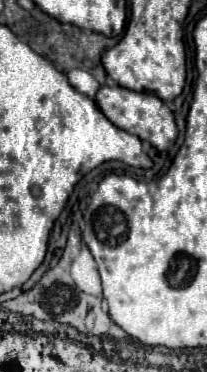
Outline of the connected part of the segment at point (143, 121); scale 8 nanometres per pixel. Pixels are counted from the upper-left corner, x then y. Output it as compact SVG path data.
M101 86L95 100L97 100L97 106L101 108L101 112L117 128L139 136L141 140L155 146L157 150L169 150L175 144L177 126L173 120L173 112L159 96L153 96L149 92L135 92L135 90L129 90L123 86Z

